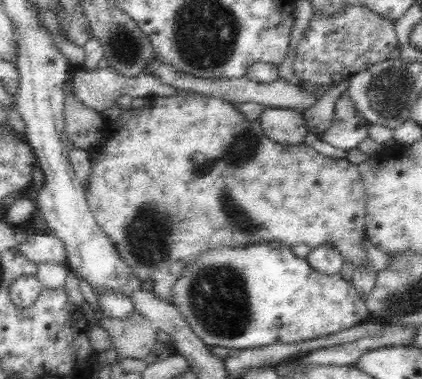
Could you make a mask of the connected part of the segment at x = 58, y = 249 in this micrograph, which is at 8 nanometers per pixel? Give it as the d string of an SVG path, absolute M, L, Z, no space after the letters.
M30 232L28 239L19 243L20 252L33 263L67 264L64 242L54 235Z

